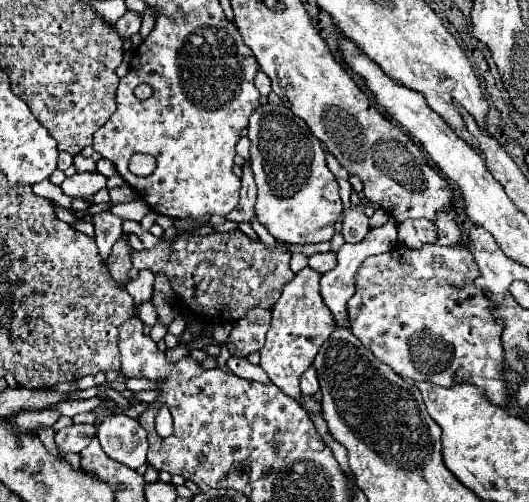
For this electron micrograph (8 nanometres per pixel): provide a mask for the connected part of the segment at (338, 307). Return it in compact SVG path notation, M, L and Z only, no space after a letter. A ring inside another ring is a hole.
M365 239L361 243L345 243L337 251L337 267L321 277L321 295L325 305L331 309L337 325L349 325L347 321L347 301L355 293L355 275L361 263L369 255L381 253L375 239ZM373 247L373 251L371 251Z

